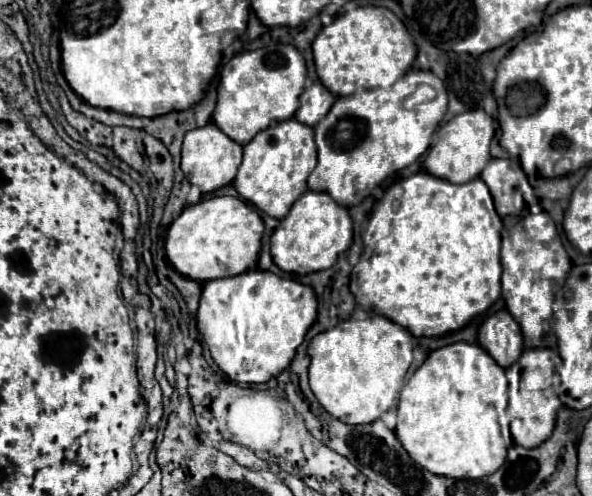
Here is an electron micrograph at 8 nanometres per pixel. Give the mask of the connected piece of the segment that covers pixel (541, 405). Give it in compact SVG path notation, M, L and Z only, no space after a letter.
M526 350L522 358L514 364L514 386L508 386L508 414L512 418L510 432L514 442L524 448L540 446L552 434L556 412L562 406L546 378L558 378L548 350Z

